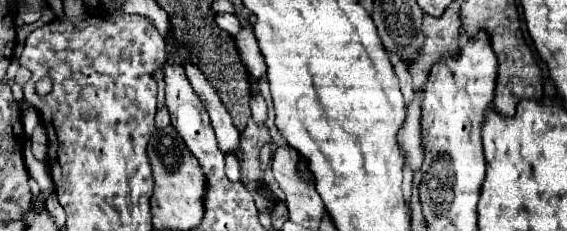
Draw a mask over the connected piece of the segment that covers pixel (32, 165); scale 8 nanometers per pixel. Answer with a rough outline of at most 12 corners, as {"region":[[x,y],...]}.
{"region":[[31,142],[23,148],[29,175],[39,183],[43,199],[53,193],[53,181],[45,163],[31,153]]}

